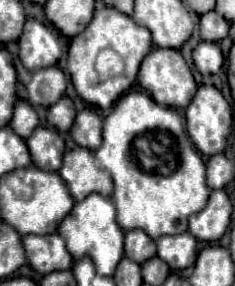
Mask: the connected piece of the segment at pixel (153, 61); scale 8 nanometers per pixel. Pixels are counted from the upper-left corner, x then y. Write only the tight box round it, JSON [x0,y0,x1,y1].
[137,48,197,108]

